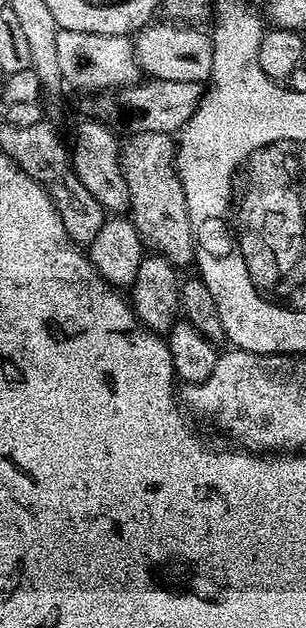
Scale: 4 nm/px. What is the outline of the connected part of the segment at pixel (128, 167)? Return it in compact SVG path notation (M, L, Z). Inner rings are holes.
M133 132L129 136L119 146L129 193L128 217L150 251L163 255L171 265L184 268L194 261L195 243L183 184L177 174L174 139L163 132Z

